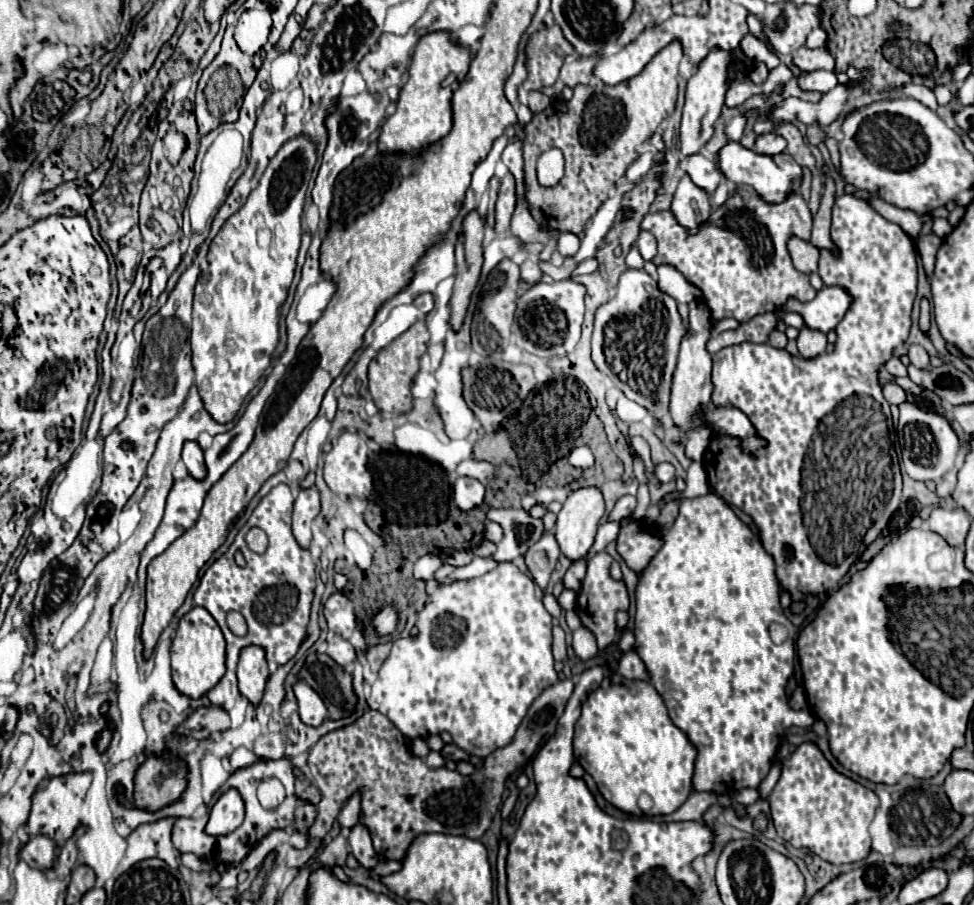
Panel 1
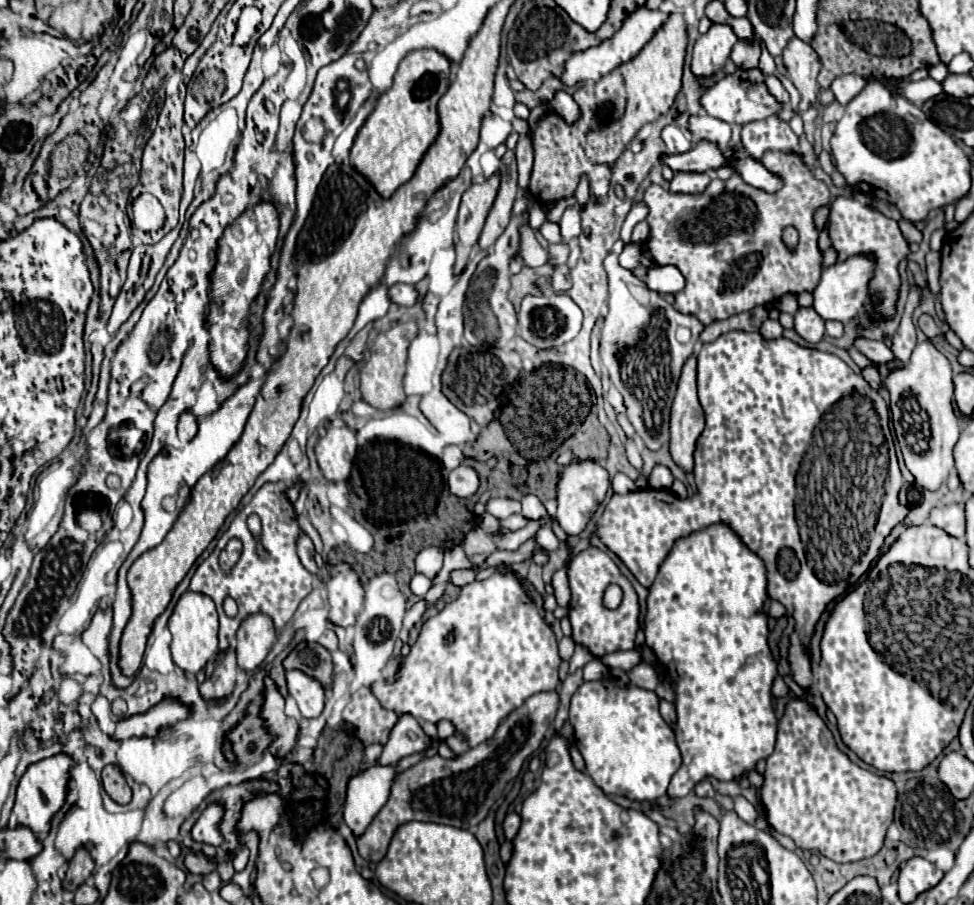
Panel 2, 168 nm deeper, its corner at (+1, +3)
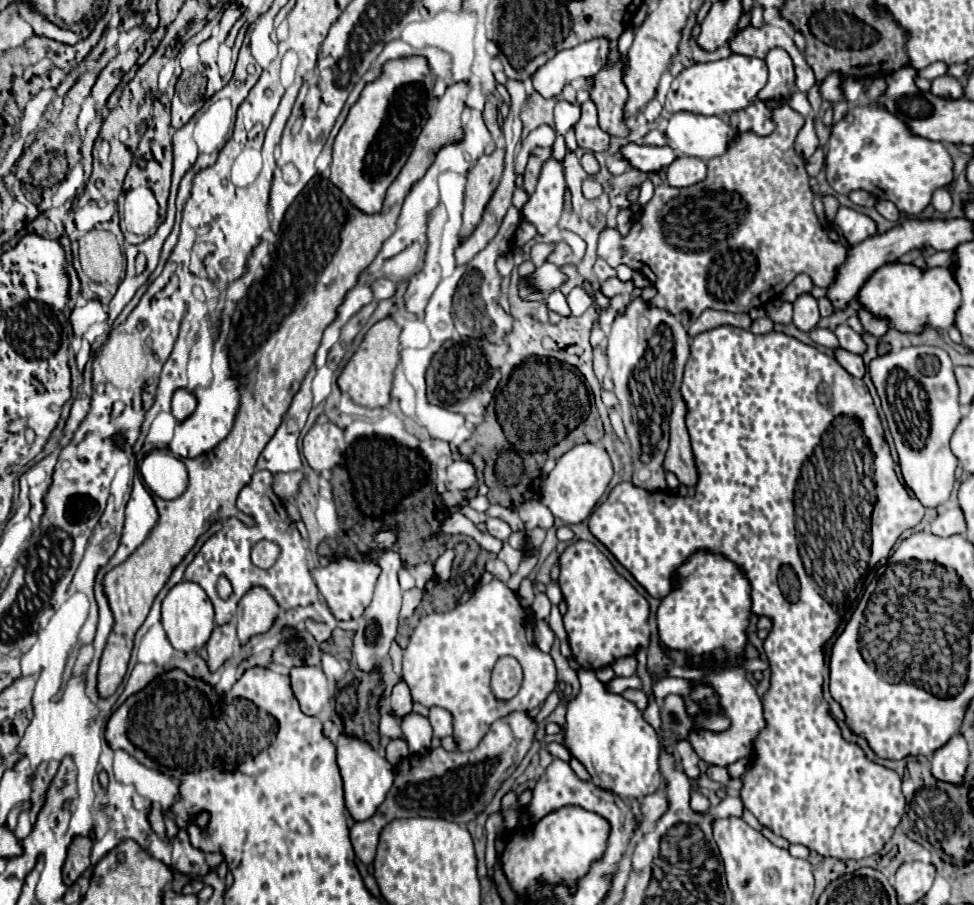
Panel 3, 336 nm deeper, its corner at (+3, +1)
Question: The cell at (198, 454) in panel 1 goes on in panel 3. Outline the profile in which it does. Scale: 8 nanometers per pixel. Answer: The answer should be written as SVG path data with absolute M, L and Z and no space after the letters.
M178 389L172 397L172 415L176 417L176 421L186 421L192 413L196 411L196 397L186 391L186 389Z

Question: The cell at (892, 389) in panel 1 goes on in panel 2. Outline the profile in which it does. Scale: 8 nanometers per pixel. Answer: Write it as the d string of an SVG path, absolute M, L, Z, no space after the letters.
M872 365L864 367L864 369L862 369L862 377L868 381L868 385L870 385L872 389L880 389L882 379L880 379L880 373L876 371L876 367L872 367Z

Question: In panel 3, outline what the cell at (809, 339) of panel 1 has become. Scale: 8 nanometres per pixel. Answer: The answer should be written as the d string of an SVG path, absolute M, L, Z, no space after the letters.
M808 293L806 295L800 295L796 301L794 301L794 325L804 331L804 333L810 333L820 321L820 313L818 313L818 303L814 297L810 297Z

